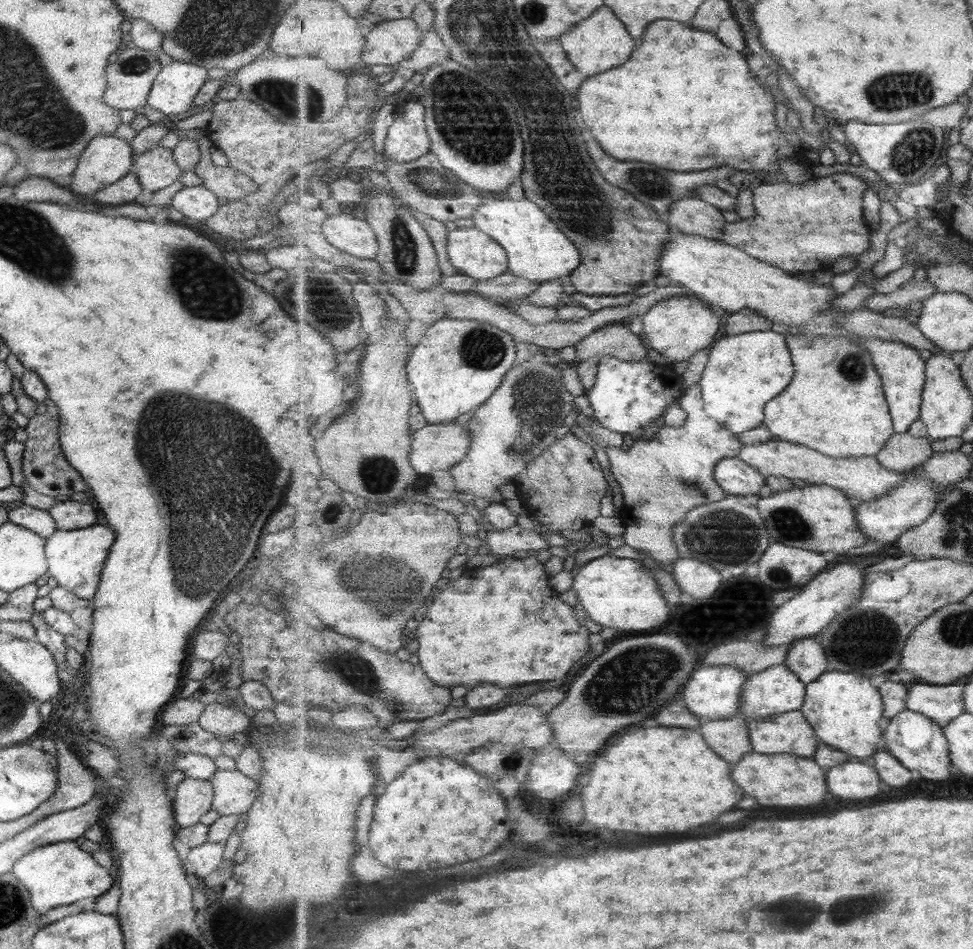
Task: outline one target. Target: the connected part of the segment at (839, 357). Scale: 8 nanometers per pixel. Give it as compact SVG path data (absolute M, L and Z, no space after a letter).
M790 331L786 336L795 358L795 376L791 386L767 404L766 428L775 438L809 446L835 458L879 454L895 430L873 354L848 336L811 337Z

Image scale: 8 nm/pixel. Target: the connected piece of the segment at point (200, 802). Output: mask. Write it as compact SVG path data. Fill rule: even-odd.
M184 778L177 783L170 805L175 830L191 826L210 809L212 786L209 781Z

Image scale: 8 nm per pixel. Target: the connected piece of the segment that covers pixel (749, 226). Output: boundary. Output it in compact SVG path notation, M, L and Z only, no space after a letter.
M835 173L833 175L829 175L827 177L812 177L802 184L792 184L787 181L783 183L774 183L769 184L765 183L759 185L754 191L754 208L755 214L749 218L742 218L737 222L727 222L726 228L724 230L723 236L720 238L721 241L730 244L731 246L737 246L741 250L747 251L747 254L762 260L763 262L768 262L773 266L778 266L783 270L786 270L788 273L799 273L799 272L807 272L817 270L819 266L832 264L837 260L837 258L841 258L841 256L851 255L856 256L858 254L863 254L869 248L869 235L871 233L870 227L867 224L866 218L864 217L864 205L863 205L863 197L865 197L865 191L869 189L871 186L867 185L863 179L853 176L851 173Z

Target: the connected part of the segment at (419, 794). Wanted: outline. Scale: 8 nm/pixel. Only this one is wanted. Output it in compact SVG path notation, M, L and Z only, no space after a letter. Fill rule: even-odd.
M425 758L425 760L419 760L417 764L413 764L411 768L407 768L403 772L401 778L397 778L389 788L387 788L387 794L383 794L375 806L375 816L373 816L373 826L371 826L371 850L375 852L375 858L381 860L385 866L389 868L395 868L395 870L437 870L439 868L439 862L443 866L449 866L449 864L461 864L461 862L467 862L467 860L477 860L481 856L487 856L491 854L493 850L497 850L511 834L509 830L509 822L511 822L511 816L509 816L509 802L495 790L495 786L491 784L491 780L483 778L481 774L477 774L475 769L467 768L467 766L461 766L449 758Z

